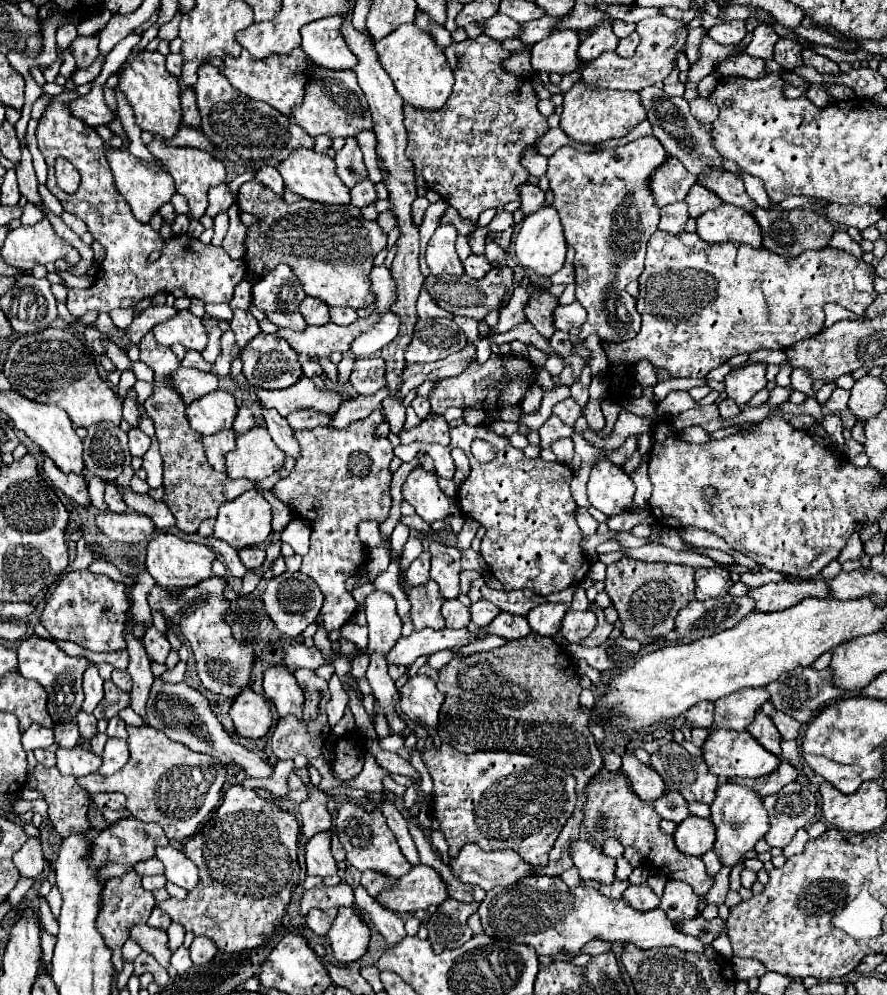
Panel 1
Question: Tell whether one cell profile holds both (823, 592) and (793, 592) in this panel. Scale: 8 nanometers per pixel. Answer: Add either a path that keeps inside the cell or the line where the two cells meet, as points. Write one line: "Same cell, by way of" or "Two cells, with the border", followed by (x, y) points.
Same cell, by way of (808, 588)

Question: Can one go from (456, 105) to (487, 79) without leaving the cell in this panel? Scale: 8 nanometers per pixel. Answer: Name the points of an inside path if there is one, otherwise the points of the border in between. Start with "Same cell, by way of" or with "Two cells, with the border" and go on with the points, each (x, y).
Same cell, by way of (458, 101), (485, 93)

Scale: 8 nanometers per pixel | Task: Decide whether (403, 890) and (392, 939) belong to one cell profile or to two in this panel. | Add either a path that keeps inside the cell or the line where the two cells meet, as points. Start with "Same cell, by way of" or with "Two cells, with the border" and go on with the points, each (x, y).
Two cells, with the border (376, 898), (377, 902), (380, 902), (381, 906), (384, 906), (385, 908), (387, 908), (387, 910), (402, 915)

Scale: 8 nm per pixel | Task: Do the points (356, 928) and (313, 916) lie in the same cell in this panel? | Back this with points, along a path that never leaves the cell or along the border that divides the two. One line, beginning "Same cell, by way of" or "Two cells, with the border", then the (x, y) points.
Two cells, with the border (327, 935), (327, 932), (329, 932), (329, 930), (331, 929), (331, 924), (333, 924), (333, 920), (335, 920), (337, 914), (339, 914), (339, 907)

